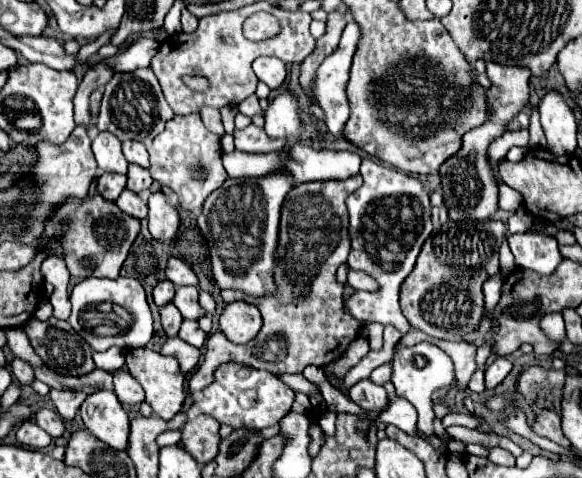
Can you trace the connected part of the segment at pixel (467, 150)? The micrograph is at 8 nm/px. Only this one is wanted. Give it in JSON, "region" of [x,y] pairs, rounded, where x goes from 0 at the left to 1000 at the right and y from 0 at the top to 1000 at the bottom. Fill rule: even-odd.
{"region":[[[837,132],[837,161],[844,169],[844,182],[837,186],[837,253],[826,266],[806,270],[792,291],[792,312],[754,349],[761,416],[775,462],[796,462],[796,458],[840,462],[857,441],[857,383],[840,341],[837,312],[854,287],[875,274],[871,270],[875,253],[895,232],[902,232],[909,220],[912,153],[905,144]]]}

